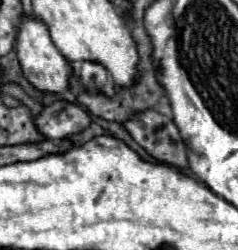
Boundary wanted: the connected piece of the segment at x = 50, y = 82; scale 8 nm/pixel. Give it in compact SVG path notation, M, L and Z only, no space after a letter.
M24 19L20 25L20 33L16 39L16 53L18 53L18 61L22 67L24 77L38 89L44 93L62 93L70 89L70 63L60 55L60 51L54 47L48 29L44 23L36 21L36 19Z

